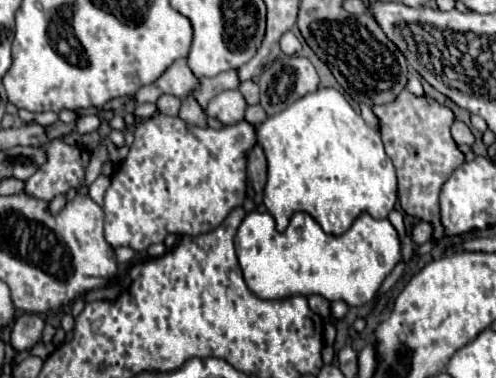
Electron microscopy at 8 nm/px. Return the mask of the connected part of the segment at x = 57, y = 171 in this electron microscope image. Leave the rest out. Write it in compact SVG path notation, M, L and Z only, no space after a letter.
M53 139L43 145L43 151L47 161L25 181L25 195L51 201L85 181L85 169L91 159L91 153L85 147L71 147L61 139Z

